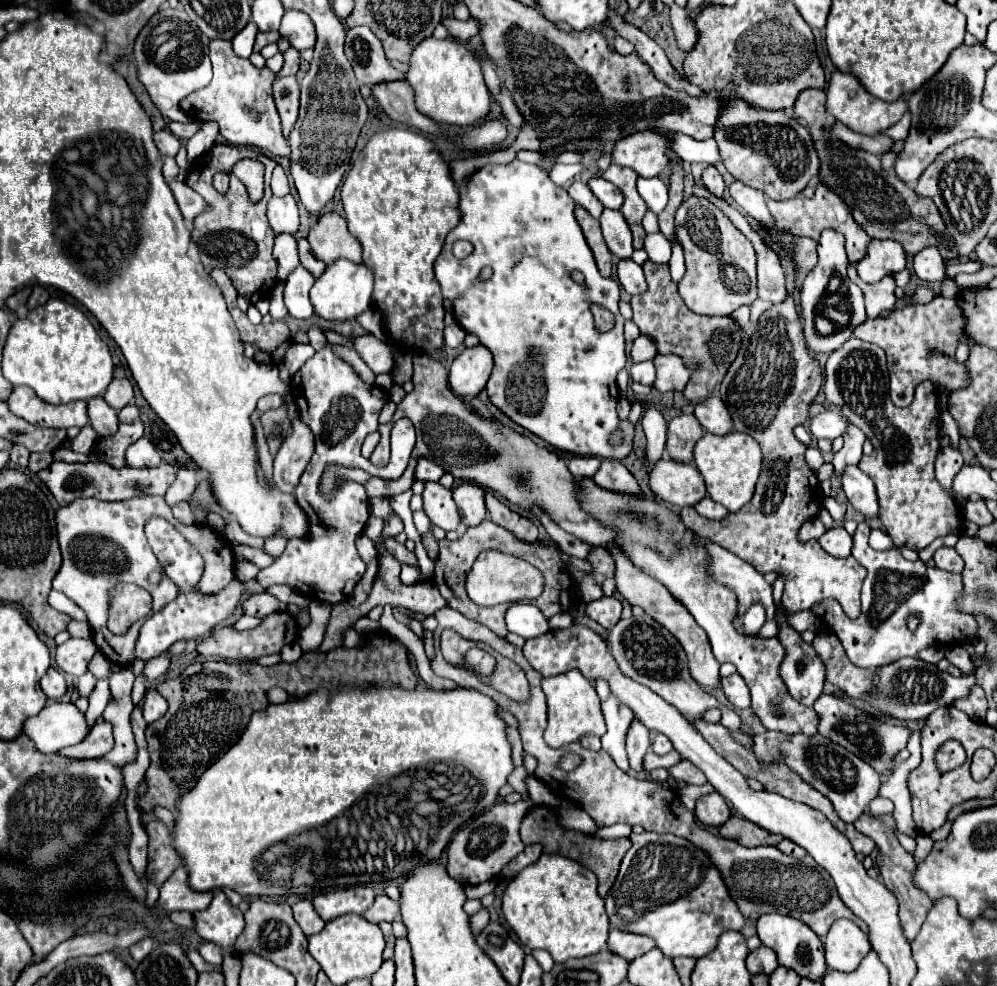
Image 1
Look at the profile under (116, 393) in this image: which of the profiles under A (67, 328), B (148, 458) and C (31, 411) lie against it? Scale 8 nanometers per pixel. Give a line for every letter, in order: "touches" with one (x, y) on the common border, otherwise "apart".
A: touches (107, 387)
B: apart
C: apart

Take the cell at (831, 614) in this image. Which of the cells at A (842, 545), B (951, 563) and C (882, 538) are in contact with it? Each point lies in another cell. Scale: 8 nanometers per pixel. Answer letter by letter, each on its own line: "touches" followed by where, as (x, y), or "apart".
A: touches (852, 545)
B: touches (946, 570)
C: touches (877, 549)

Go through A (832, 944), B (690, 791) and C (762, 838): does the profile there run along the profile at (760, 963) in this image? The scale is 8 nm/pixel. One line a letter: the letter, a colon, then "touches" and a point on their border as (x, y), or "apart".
A: apart
B: apart
C: apart

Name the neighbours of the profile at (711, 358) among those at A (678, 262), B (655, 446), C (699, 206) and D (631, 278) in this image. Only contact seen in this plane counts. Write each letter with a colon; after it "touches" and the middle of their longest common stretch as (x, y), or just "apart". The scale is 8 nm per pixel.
A: touches (670, 276)
B: apart
C: touches (695, 311)
D: touches (645, 282)

